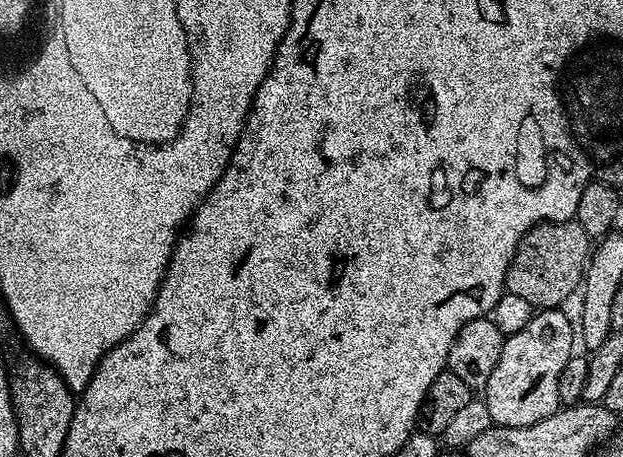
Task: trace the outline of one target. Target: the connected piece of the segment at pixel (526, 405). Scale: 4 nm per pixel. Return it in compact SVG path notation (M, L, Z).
M542 308L534 311L523 330L505 337L503 354L499 354L499 362L495 362L495 370L491 370L491 378L487 378L487 386L483 390L483 399L491 414L494 425L531 426L535 422L543 422L557 409L562 407L559 398L559 374L563 374L563 366L574 356L575 324L561 308Z

